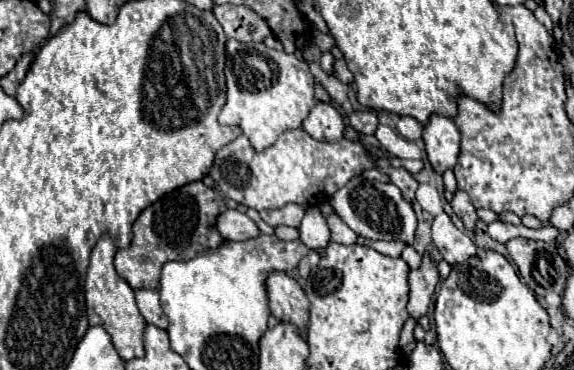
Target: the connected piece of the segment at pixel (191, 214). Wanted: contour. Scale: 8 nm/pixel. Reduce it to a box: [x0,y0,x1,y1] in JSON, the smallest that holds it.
[115,182,225,290]

